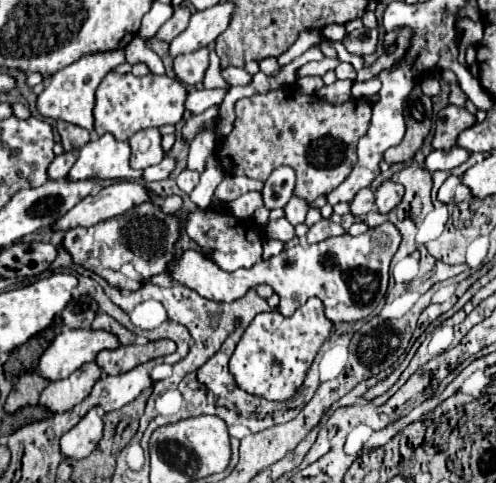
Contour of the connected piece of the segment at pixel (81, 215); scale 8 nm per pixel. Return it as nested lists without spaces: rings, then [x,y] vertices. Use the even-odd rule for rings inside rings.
[[[130,180],[116,182],[102,188],[96,196],[78,202],[78,206],[74,206],[54,224],[54,228],[70,230],[76,226],[94,226],[98,222],[120,216],[144,202],[150,202],[150,190],[146,188],[146,184]]]

